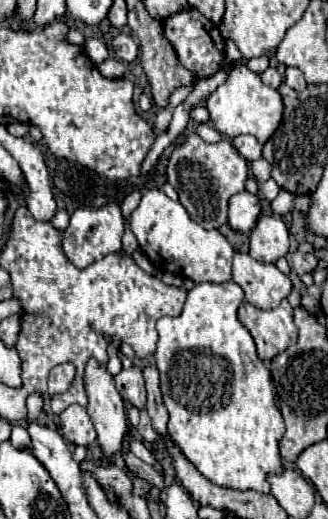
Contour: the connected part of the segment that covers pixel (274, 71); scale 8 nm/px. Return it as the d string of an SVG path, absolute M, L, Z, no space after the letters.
M271 59L269 67L267 67L267 69L261 73L263 83L265 83L265 85L269 85L269 87L273 87L273 89L277 89L277 87L281 85L281 81L283 81L281 71L283 71L283 67L281 67L281 65L279 65L275 59Z

